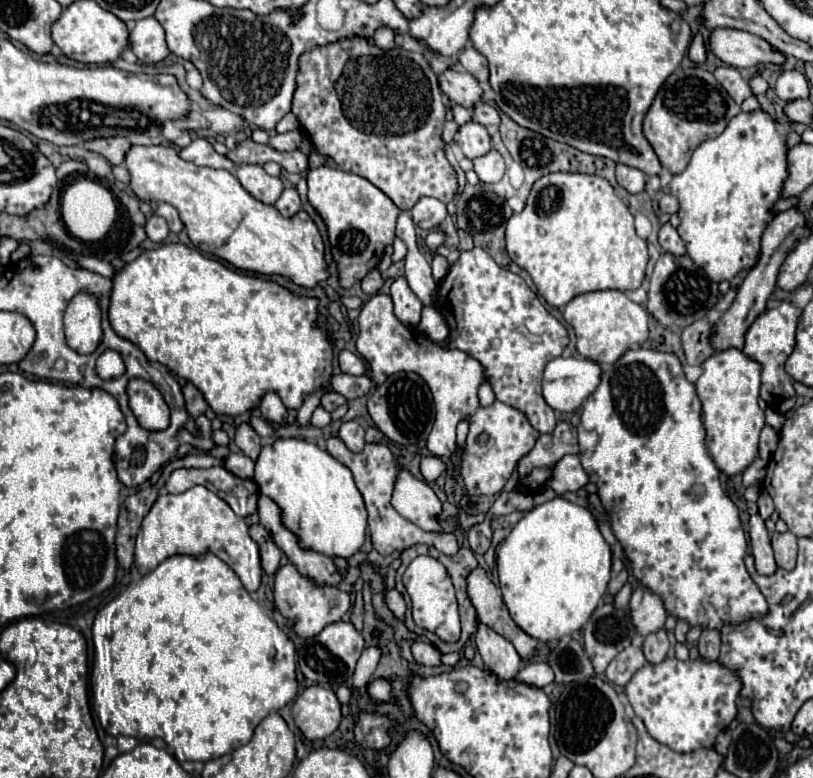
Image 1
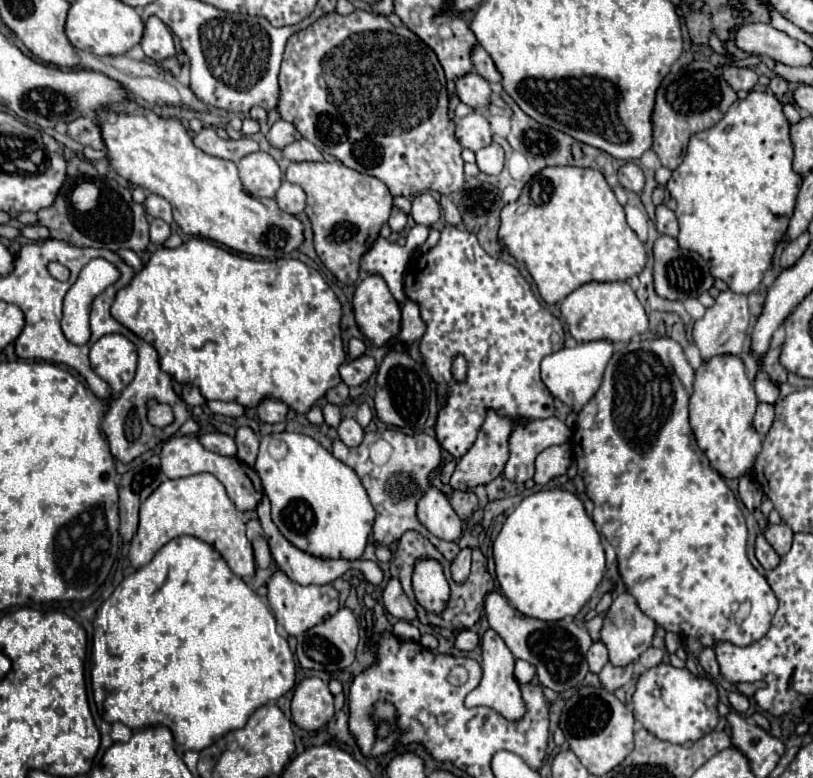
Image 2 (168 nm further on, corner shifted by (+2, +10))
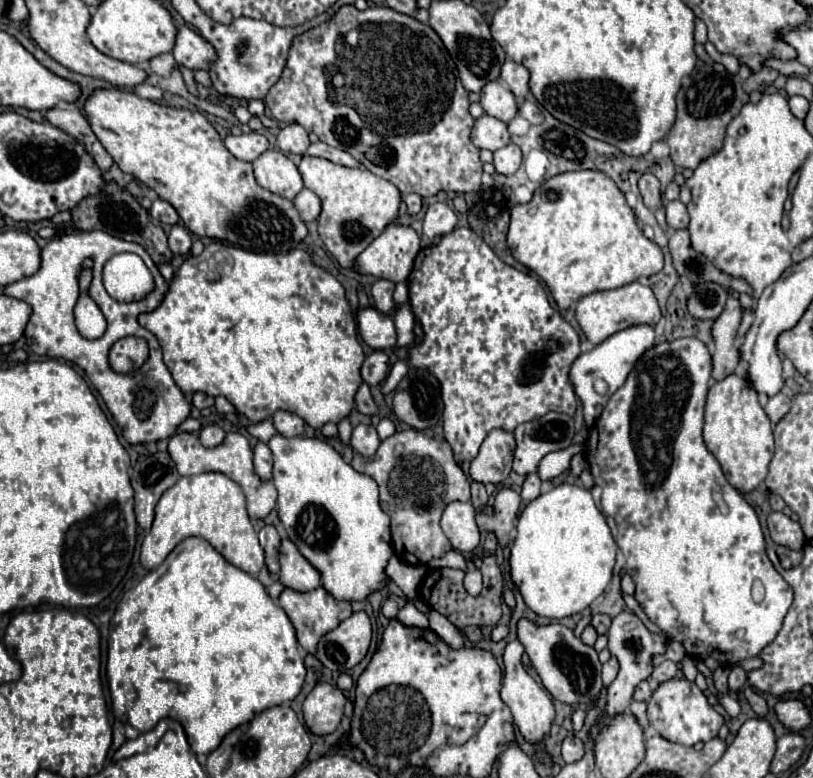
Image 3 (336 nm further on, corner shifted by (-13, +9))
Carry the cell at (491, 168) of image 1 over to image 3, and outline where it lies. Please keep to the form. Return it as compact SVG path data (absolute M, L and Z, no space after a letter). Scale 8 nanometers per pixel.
M509 143L503 149L497 149L493 157L495 157L493 165L501 175L513 175L521 165L521 149L515 143Z

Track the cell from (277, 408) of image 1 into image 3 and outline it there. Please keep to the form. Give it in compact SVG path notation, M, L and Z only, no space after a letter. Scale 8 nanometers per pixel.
M277 411L273 415L273 425L283 437L299 437L305 431L305 421L297 415L291 415L289 411Z

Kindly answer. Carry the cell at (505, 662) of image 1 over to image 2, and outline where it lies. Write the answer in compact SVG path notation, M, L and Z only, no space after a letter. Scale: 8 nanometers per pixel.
M488 628L484 632L484 636L480 640L480 646L482 646L482 670L484 670L484 676L482 676L480 686L466 696L466 706L468 708L488 706L488 708L494 708L496 712L500 712L508 720L520 720L524 716L526 708L524 708L524 702L522 702L522 696L520 696L518 682L514 678L514 656L512 656L512 652L508 650L504 640L492 628Z

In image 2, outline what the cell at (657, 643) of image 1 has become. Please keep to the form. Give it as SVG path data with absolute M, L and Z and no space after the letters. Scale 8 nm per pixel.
M654 646L644 650L644 654L640 654L640 658L638 658L640 666L644 666L644 668L652 668L652 666L660 664L662 660L664 660L664 652L660 648L654 648Z

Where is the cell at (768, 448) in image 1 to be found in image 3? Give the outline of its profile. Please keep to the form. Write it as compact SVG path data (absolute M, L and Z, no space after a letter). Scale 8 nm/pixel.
M777 393L775 397L771 397L769 403L765 405L765 413L769 415L769 419L771 419L773 425L775 425L781 417L785 417L785 415L789 413L789 409L791 409L791 399L789 399L787 395L783 395L783 393Z

